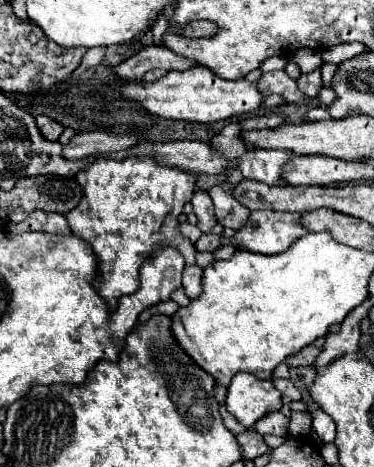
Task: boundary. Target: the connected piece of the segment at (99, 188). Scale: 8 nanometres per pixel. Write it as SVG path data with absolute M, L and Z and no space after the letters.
M132 155L122 161L96 157L76 175L76 181L82 187L82 199L66 219L72 233L86 239L98 253L100 275L96 289L112 307L122 295L138 289L138 269L156 245L172 243L182 251L186 265L196 263L194 245L178 231L178 215L196 191L196 173L164 167L154 155Z

